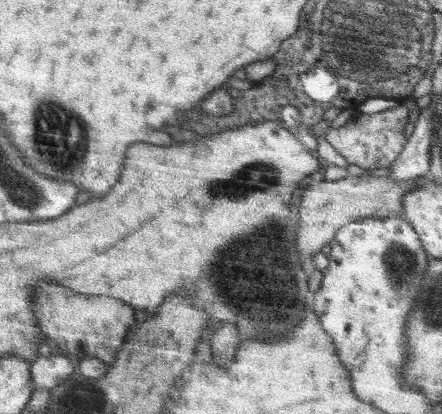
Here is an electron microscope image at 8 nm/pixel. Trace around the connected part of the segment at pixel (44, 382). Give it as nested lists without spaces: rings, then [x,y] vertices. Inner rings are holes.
[[[63,352],[52,354],[49,358],[39,356],[33,363],[32,376],[36,381],[36,388],[54,389],[78,370],[80,370],[79,361]]]

